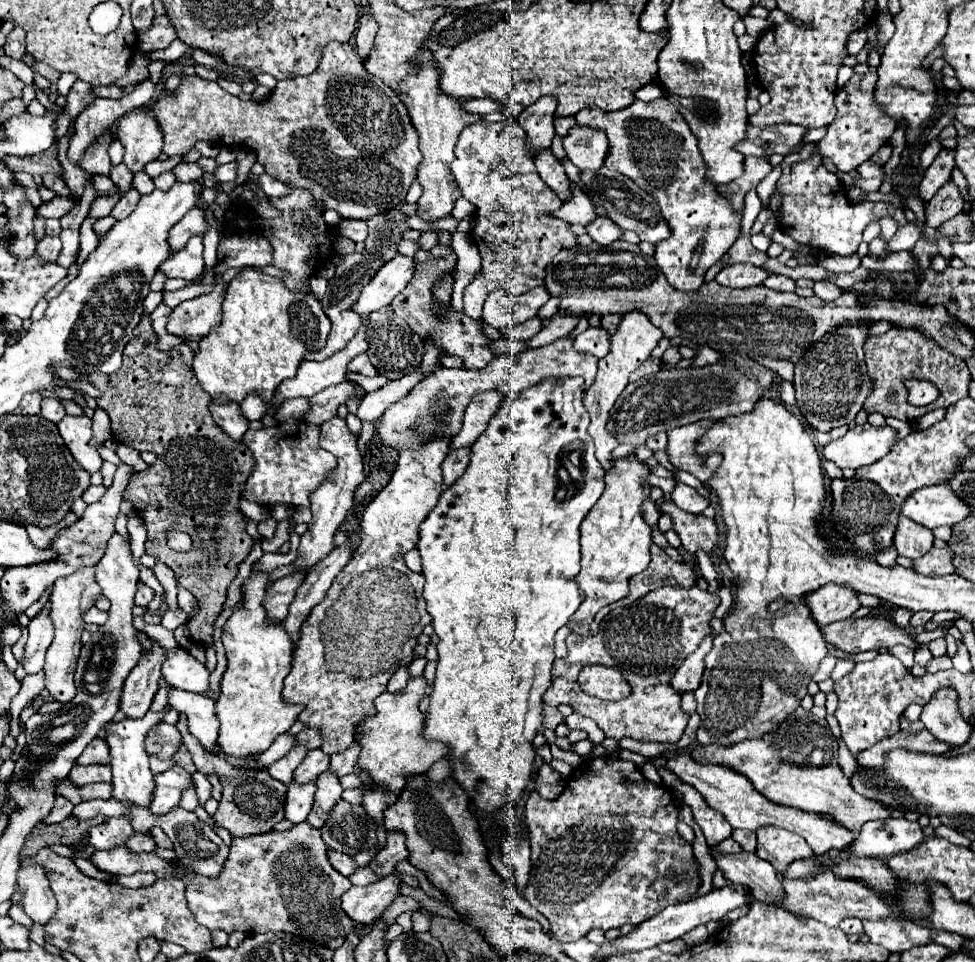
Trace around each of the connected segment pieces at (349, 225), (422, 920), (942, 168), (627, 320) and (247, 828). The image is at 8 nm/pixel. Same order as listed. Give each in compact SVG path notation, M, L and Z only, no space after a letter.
M342 220L338 232L354 242L364 242L368 236L368 226L364 220Z
M414 910L412 912L412 930L416 932L426 932L430 926L430 916L422 910Z
M946 148L940 150L940 154L932 162L932 166L926 170L920 182L918 196L922 202L928 202L946 184L946 180L950 180L952 166L954 166L954 150L946 150Z
M638 310L628 312L628 314L624 314L624 318L622 318L622 322L620 322L618 332L610 338L610 346L612 346L610 354L598 360L598 374L596 374L594 384L592 384L592 386L588 388L588 392L586 392L584 404L586 404L586 410L590 412L590 418L592 418L588 432L590 432L590 436L594 438L596 458L598 458L600 466L602 466L606 472L614 468L612 450L618 446L616 436L606 428L606 422L608 422L608 418L610 418L608 412L610 412L612 406L616 404L616 400L618 400L618 396L622 394L622 390L628 386L628 382L630 382L628 376L630 376L644 360L648 360L650 352L656 348L656 344L658 344L660 338L662 338L662 332L658 332L658 328L654 328L654 324L652 324L646 316L642 316L642 312L638 312Z
M234 768L232 774L218 774L222 782L222 800L214 814L218 826L226 828L232 836L250 836L270 832L276 822L284 818L284 802L288 786L280 780L274 780L266 770L250 770L250 768Z

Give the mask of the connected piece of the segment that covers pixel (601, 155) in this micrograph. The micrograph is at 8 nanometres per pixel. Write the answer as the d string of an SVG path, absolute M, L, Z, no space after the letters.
M572 126L564 136L564 150L568 160L580 170L598 172L608 156L608 138L602 130L592 130L588 126Z

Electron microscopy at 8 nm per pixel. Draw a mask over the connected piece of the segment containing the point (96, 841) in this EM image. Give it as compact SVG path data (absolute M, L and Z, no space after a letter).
M108 818L104 824L88 830L88 842L96 850L110 850L116 846L122 846L134 830L130 828L130 820L122 818Z

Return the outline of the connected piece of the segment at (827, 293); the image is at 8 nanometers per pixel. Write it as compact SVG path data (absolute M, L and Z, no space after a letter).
M816 282L816 284L812 286L812 290L814 290L816 296L820 296L820 298L824 298L824 300L834 300L836 296L842 294L842 290L840 290L838 286L830 284L830 282Z

